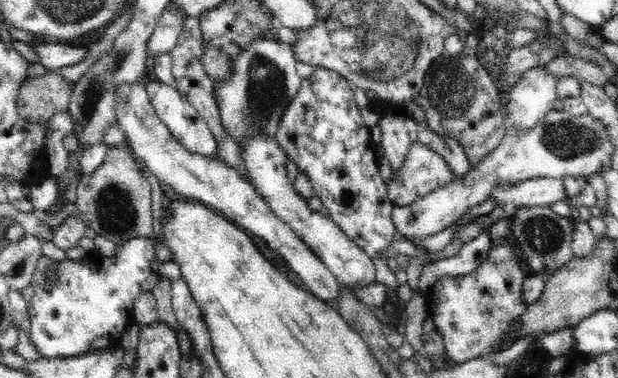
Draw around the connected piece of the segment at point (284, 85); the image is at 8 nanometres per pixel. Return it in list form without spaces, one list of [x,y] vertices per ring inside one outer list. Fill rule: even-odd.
[[[266,38],[252,41],[237,57],[233,74],[219,81],[213,89],[220,119],[234,142],[243,143],[263,133],[275,138],[280,119],[301,87],[302,78],[296,72],[294,46]]]

